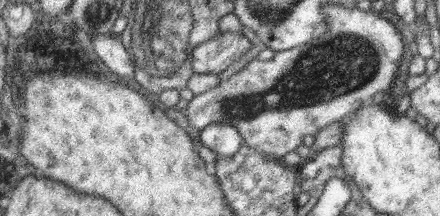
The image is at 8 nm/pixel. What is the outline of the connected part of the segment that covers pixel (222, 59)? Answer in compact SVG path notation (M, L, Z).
M218 31L211 40L198 44L191 51L191 69L194 73L220 74L250 48L252 44L242 33Z

